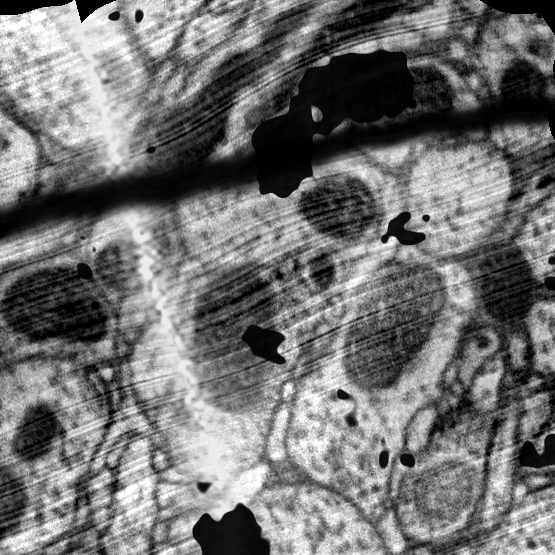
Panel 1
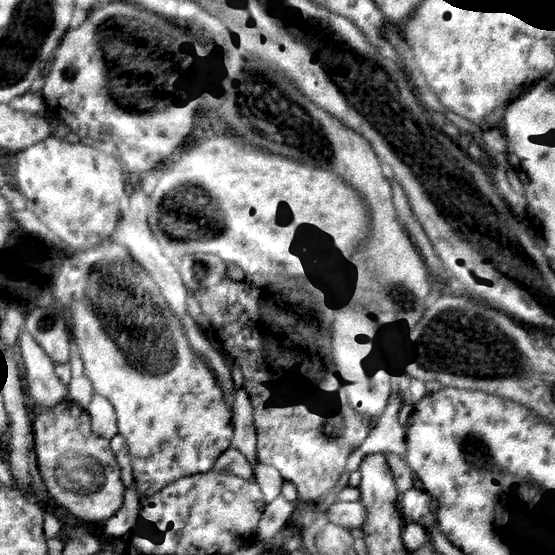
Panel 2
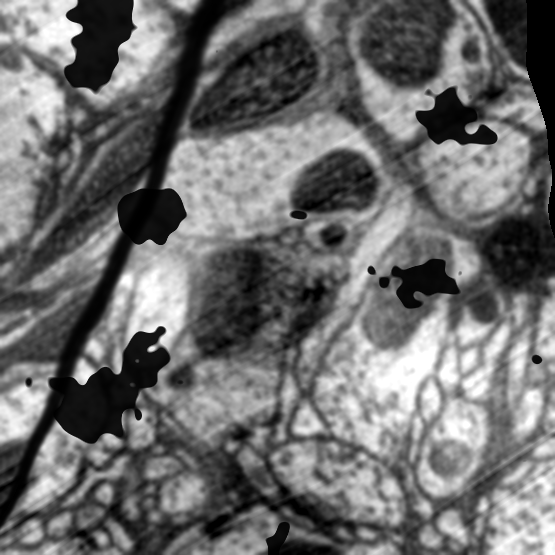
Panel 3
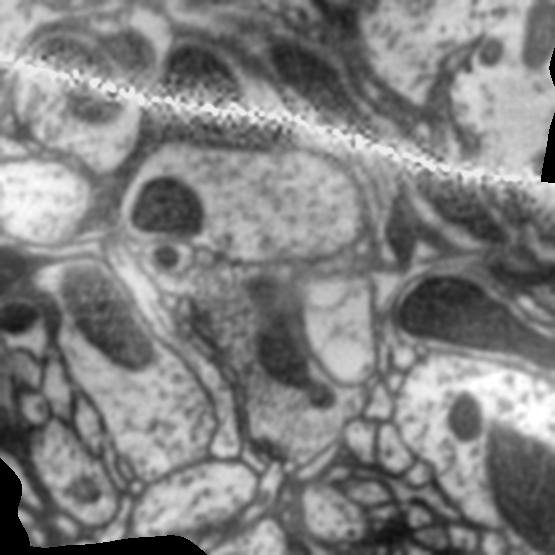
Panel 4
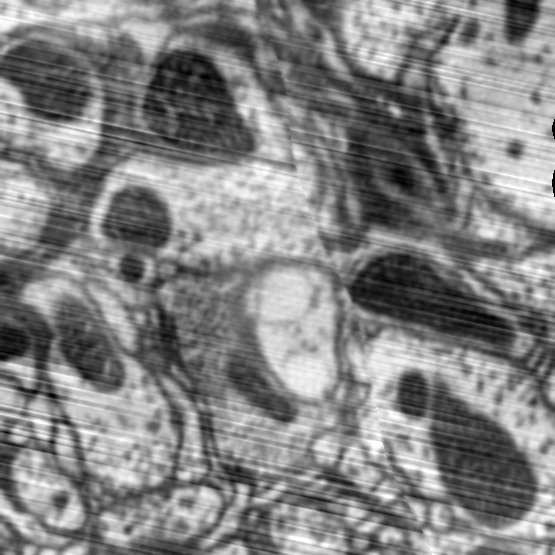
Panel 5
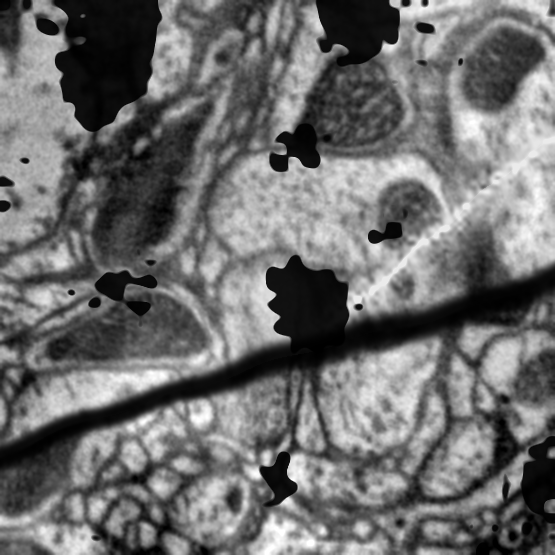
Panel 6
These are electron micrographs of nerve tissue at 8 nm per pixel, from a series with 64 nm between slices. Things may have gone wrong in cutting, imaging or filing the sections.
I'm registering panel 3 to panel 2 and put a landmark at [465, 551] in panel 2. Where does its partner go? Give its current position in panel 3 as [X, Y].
[54, 505]

